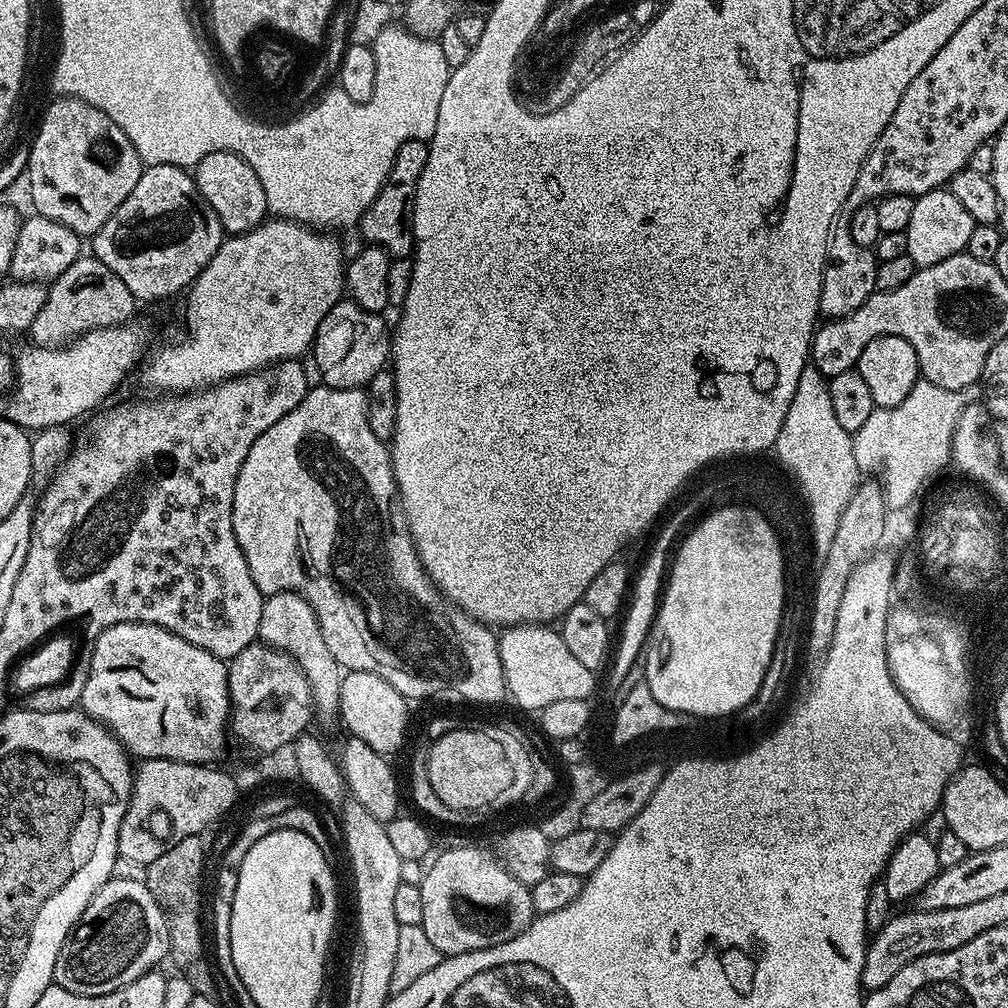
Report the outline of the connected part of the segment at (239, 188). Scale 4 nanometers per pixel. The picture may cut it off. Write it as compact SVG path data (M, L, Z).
M206 152L194 169L196 189L200 197L212 207L225 233L239 234L264 223L269 215L266 190L258 182L251 166L236 152Z

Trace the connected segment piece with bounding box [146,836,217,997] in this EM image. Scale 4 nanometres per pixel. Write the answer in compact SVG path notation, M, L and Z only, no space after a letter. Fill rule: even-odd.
M191 836L190 838L182 838L182 842L178 842L178 846L170 846L170 850L166 850L166 854L162 854L162 858L154 858L154 862L147 865L147 886L154 894L154 898L158 902L160 909L166 914L166 926L170 930L170 960L176 963L175 971L186 978L186 982L190 982L190 986L195 990L198 996L215 997L216 984L212 981L214 976L214 968L210 963L209 953L204 953L204 932L206 936L206 928L200 925L200 911L205 911L206 900L204 904L204 844L200 836Z

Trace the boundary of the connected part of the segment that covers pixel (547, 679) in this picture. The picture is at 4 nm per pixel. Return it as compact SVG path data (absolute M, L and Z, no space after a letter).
M518 624L514 628L504 628L499 633L500 657L502 658L502 670L508 687L507 695L520 708L532 714L539 713L541 708L550 706L550 702L571 702L574 698L588 700L591 692L596 688L597 673L586 670L561 638L555 627L542 624Z

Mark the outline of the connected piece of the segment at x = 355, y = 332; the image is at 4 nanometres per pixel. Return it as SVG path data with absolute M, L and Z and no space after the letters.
M350 298L340 299L334 307L322 318L316 331L315 341L310 349L310 356L316 360L321 371L323 387L325 388L364 388L374 378L374 374L385 371L390 360L390 328L384 325L385 317L378 312L362 310Z

